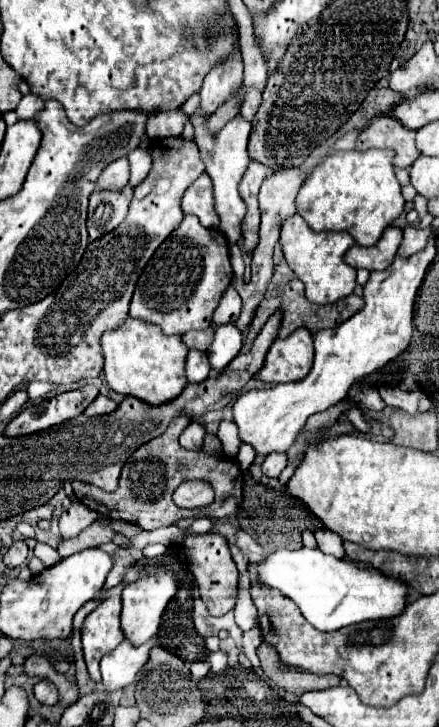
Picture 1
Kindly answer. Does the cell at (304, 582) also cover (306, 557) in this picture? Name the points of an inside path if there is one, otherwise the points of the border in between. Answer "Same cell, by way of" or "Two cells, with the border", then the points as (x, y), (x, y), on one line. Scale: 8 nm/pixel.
Same cell, by way of (306, 570)

